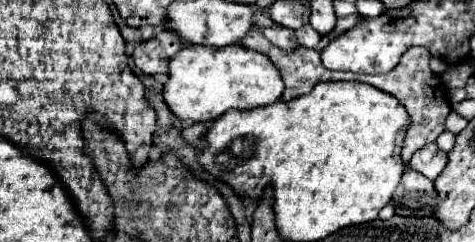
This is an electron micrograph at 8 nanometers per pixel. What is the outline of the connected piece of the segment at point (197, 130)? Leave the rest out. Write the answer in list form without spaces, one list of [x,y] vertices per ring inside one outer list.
[[[194,123],[194,125],[190,125],[190,127],[184,127],[184,129],[180,131],[180,135],[182,135],[182,139],[184,139],[188,145],[196,147],[196,145],[198,145],[198,139],[202,137],[204,131],[206,131],[206,125],[204,125],[204,123]]]

